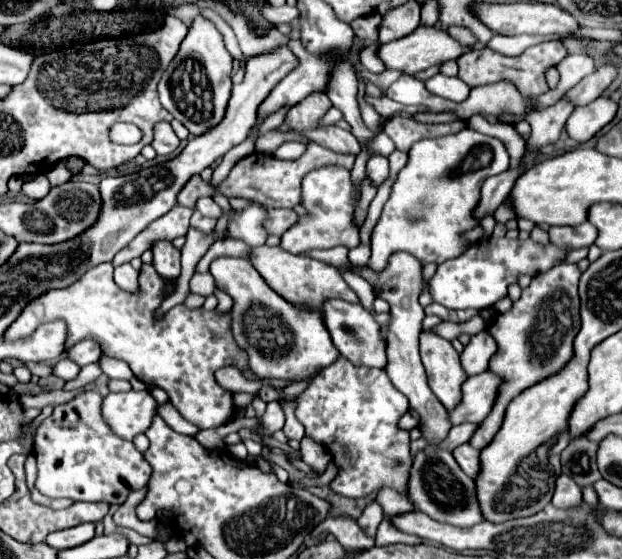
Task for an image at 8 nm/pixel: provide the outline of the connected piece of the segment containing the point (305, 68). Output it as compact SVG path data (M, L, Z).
M297 36L289 40L289 46L293 48L293 54L297 54L301 64L299 68L289 72L263 100L257 112L257 126L279 108L291 108L301 102L309 92L325 88L325 64L321 64L317 56L309 56Z

